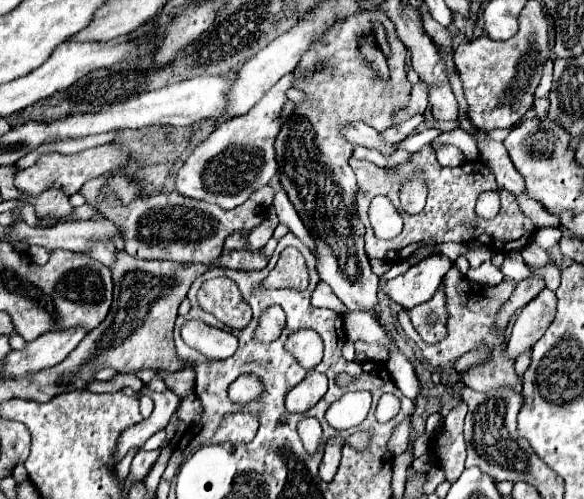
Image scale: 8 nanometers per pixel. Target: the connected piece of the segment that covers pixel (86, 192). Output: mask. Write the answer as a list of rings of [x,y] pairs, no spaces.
[[[105,176],[95,178],[95,180],[89,180],[87,184],[83,184],[83,186],[81,186],[79,194],[83,194],[83,196],[85,196],[87,204],[97,206],[97,194],[99,194],[99,190],[105,186],[105,182],[107,182],[107,178],[105,178]]]

